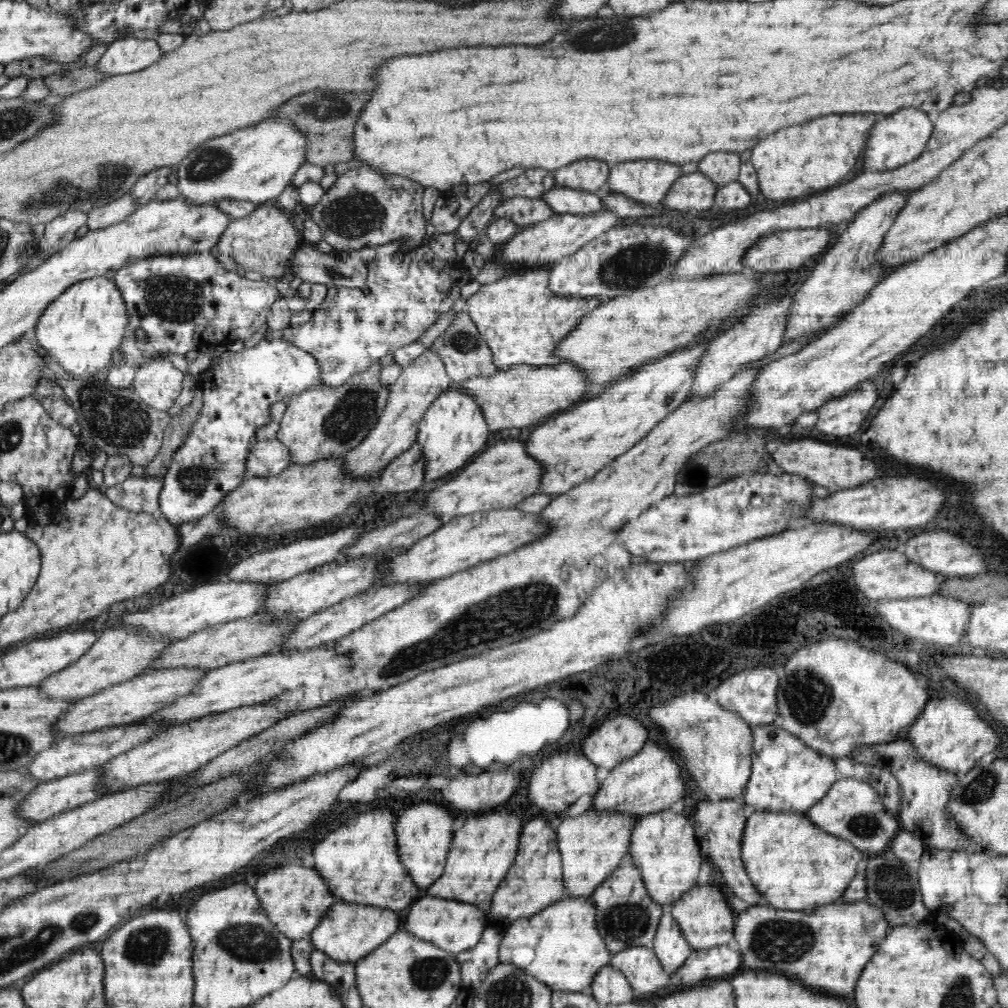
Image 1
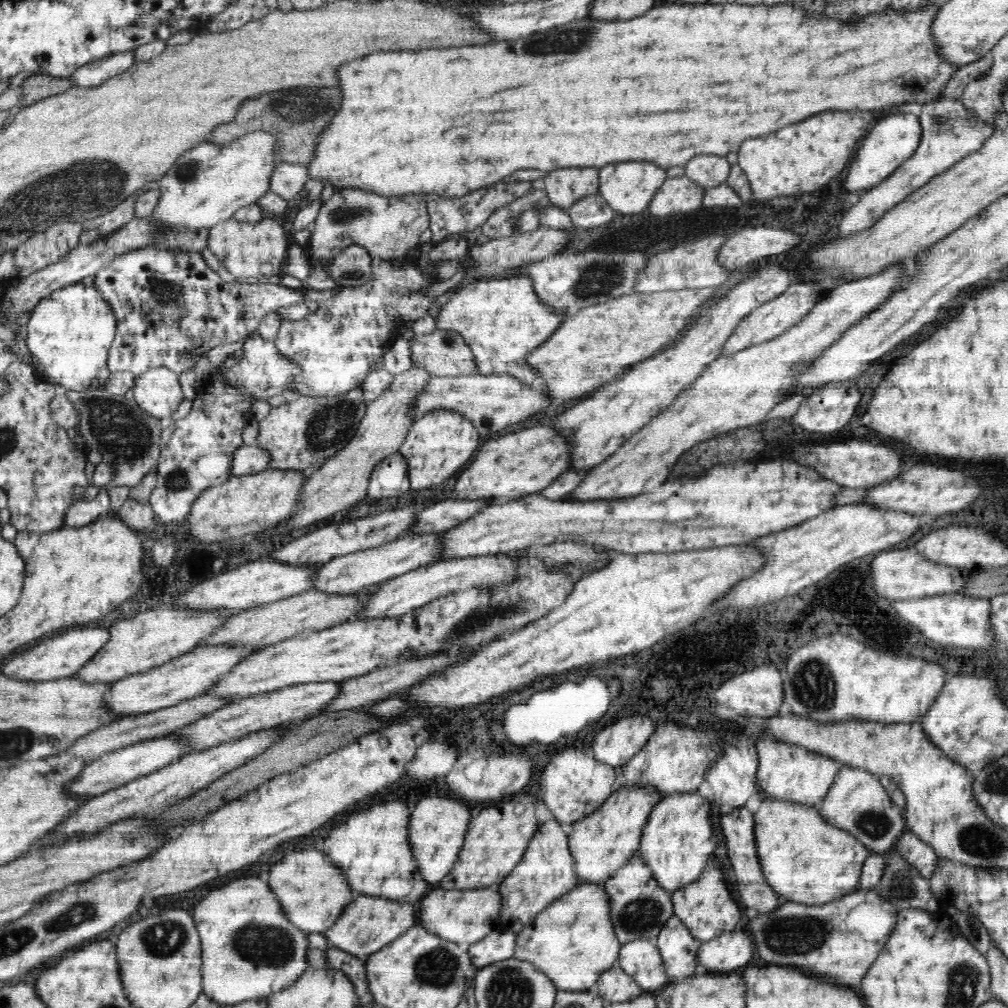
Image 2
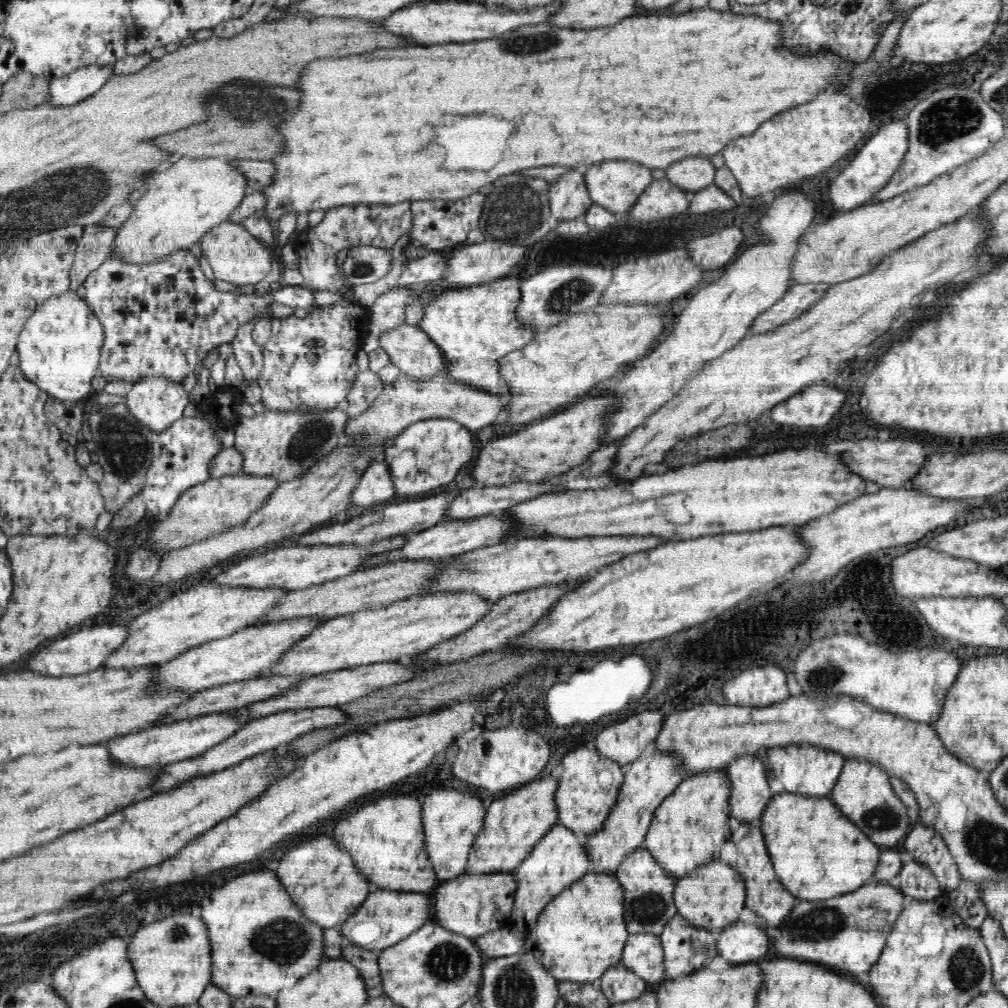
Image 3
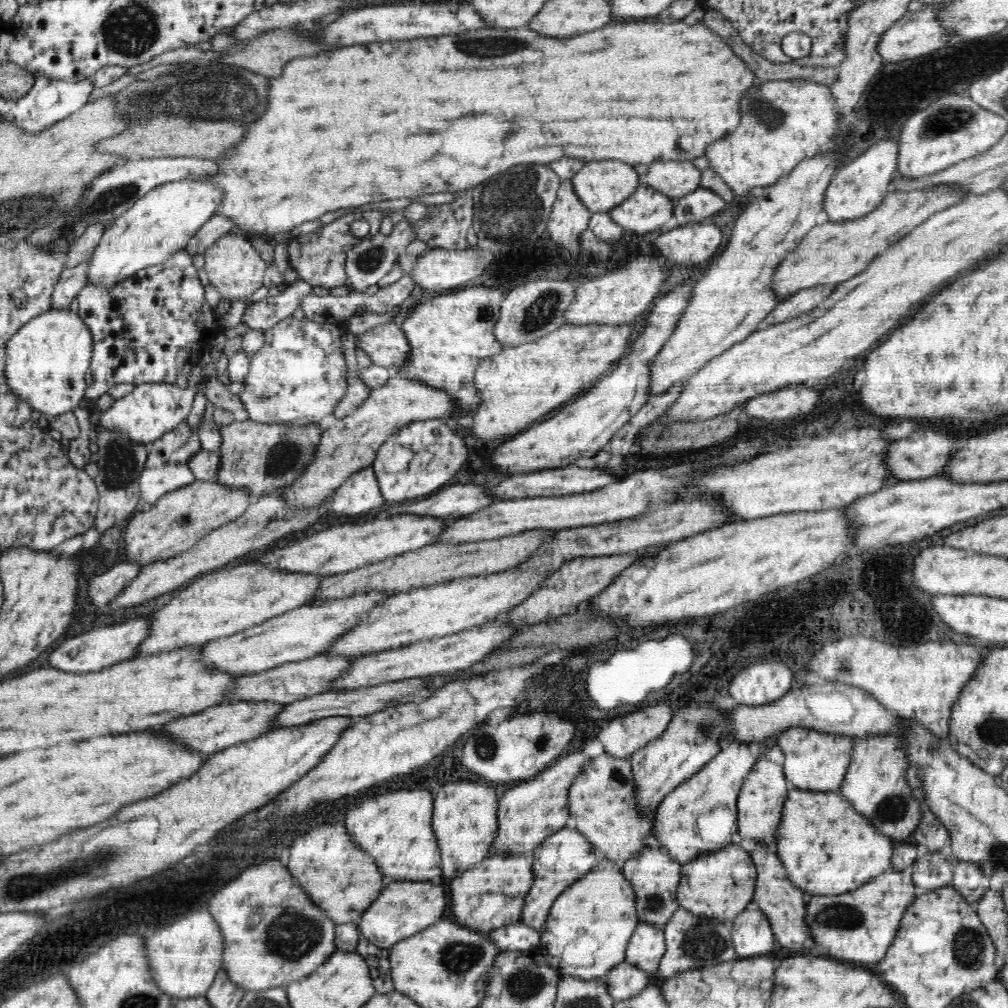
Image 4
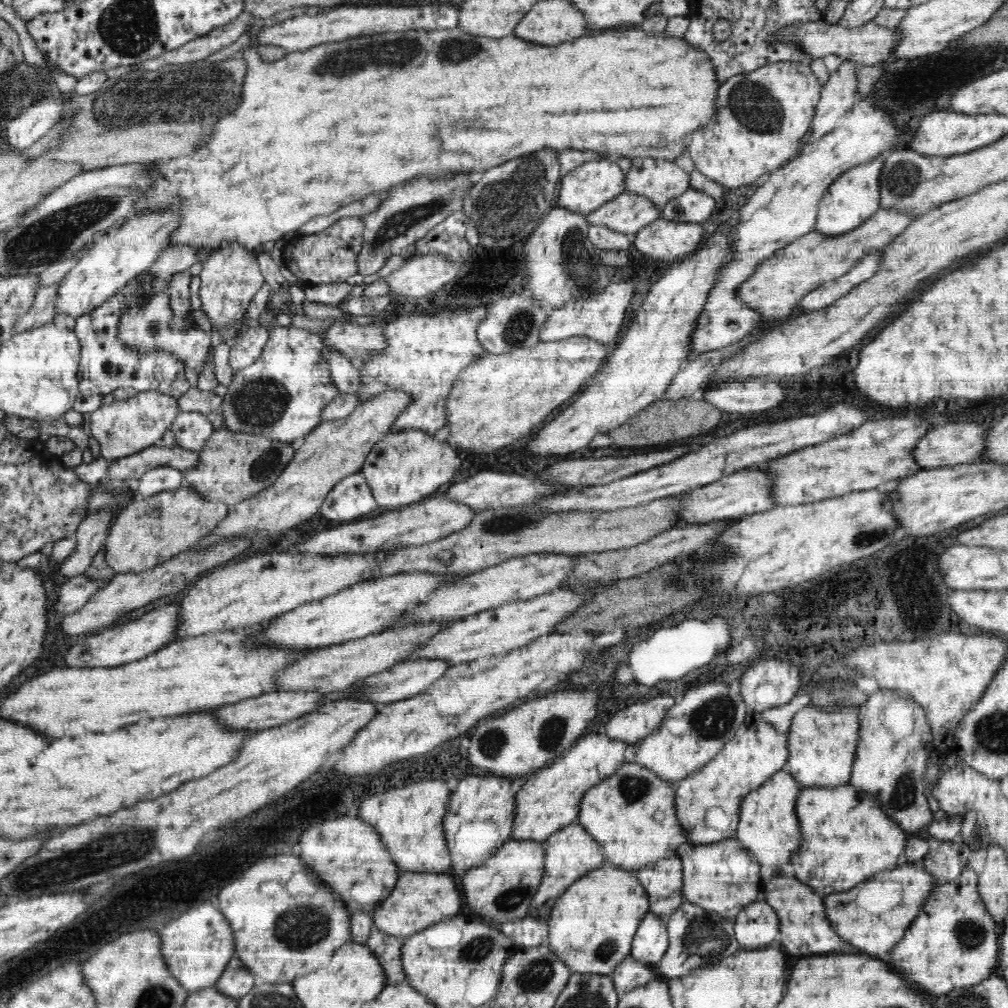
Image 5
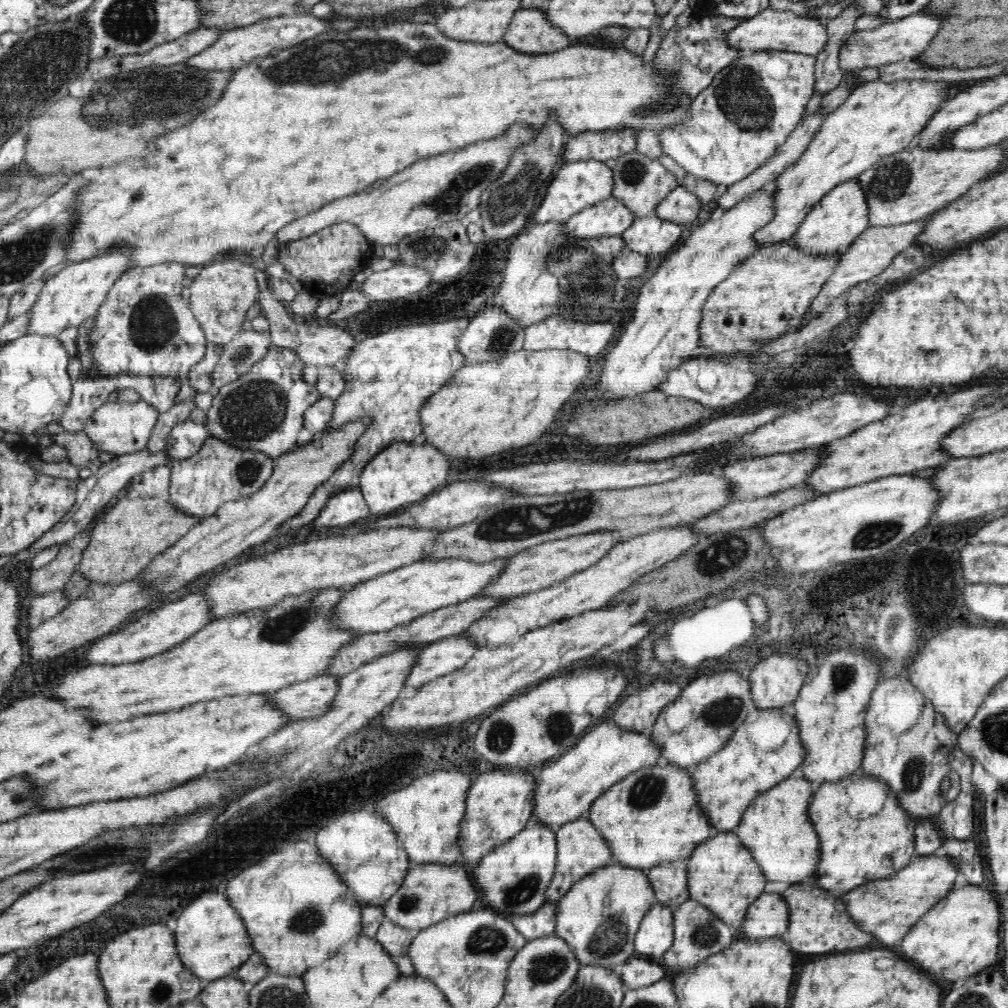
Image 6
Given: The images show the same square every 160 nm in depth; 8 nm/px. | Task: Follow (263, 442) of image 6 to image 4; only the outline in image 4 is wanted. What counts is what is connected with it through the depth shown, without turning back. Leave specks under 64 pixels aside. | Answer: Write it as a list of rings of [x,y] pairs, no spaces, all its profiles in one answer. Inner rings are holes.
[[[283,317],[280,322],[265,326],[264,346],[251,356],[248,374],[243,378],[244,388],[239,393],[247,418],[262,424],[294,427],[319,423],[322,418],[330,416],[346,394],[348,384],[348,366],[342,352],[340,327],[347,328],[346,322],[322,324],[305,317],[302,320]]]

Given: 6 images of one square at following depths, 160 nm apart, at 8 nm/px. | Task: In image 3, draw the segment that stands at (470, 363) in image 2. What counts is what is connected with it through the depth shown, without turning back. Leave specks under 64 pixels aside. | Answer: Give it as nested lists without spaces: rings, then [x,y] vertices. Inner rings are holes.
[[[404,323],[382,333],[378,342],[388,354],[390,363],[397,366],[404,377],[426,380],[434,375],[446,374],[447,362],[442,351],[419,326]]]

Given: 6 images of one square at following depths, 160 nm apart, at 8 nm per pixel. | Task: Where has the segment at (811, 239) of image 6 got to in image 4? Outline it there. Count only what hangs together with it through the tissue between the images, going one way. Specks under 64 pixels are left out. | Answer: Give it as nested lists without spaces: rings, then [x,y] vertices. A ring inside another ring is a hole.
[[[878,140],[860,156],[855,156],[851,162],[837,169],[826,189],[823,202],[828,220],[844,222],[870,214],[891,190],[891,180],[897,172],[898,151],[899,144],[894,140]]]

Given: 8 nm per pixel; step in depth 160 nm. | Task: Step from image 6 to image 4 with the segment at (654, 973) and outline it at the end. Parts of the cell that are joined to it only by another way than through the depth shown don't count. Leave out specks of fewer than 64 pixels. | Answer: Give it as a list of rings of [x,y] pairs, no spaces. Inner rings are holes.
[[[626,961],[617,964],[605,976],[606,988],[614,1001],[628,1000],[638,996],[650,986],[649,974],[640,971]]]

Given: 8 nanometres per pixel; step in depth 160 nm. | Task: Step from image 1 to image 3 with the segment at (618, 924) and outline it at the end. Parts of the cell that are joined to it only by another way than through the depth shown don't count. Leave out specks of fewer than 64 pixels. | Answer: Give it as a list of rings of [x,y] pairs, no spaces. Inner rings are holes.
[[[645,840],[640,842],[634,852],[625,856],[614,873],[618,884],[624,889],[624,921],[628,934],[650,933],[660,936],[668,921],[677,913],[673,899],[677,880],[670,877],[664,867],[652,857]]]

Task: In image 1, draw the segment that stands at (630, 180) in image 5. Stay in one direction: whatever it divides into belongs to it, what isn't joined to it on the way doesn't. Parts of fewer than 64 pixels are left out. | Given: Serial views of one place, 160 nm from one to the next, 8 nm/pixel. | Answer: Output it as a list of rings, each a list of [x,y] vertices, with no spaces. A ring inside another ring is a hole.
[[[724,151],[710,153],[698,162],[699,173],[713,180],[718,187],[737,181],[741,166],[739,153]]]

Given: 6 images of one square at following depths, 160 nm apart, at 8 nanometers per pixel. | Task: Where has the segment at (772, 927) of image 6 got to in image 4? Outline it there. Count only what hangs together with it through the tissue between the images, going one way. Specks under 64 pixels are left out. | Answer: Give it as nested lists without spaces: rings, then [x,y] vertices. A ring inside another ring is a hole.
[[[745,909],[733,922],[734,926],[730,924],[730,942],[737,958],[759,957],[772,950],[774,934],[760,909]]]

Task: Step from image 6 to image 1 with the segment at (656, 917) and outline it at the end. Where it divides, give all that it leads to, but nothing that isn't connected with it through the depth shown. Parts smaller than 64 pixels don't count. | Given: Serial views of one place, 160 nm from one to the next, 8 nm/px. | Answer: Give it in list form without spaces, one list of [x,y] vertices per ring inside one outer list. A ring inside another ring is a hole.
[[[651,947],[624,948],[614,953],[610,962],[628,980],[636,1000],[646,994],[666,992],[670,987],[671,975],[663,970]]]

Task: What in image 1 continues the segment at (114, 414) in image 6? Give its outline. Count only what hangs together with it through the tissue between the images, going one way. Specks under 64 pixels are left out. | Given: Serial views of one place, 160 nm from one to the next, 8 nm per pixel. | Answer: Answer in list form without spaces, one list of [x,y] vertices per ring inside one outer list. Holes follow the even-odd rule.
[[[167,358],[152,360],[136,369],[133,386],[141,402],[159,411],[174,406],[182,390],[183,372]]]

